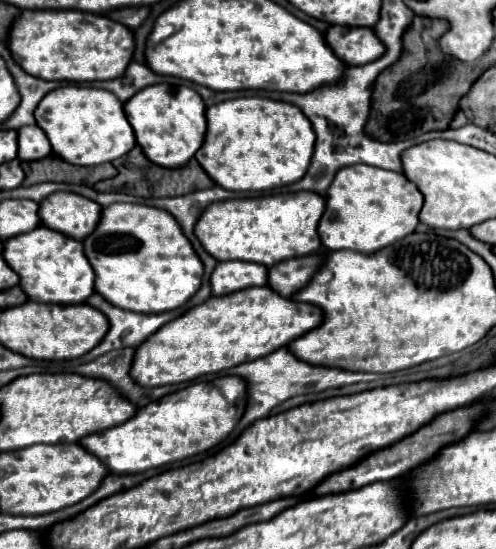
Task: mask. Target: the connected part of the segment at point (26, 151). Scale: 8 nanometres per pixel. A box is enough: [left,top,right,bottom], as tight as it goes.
[19,126,51,162]

